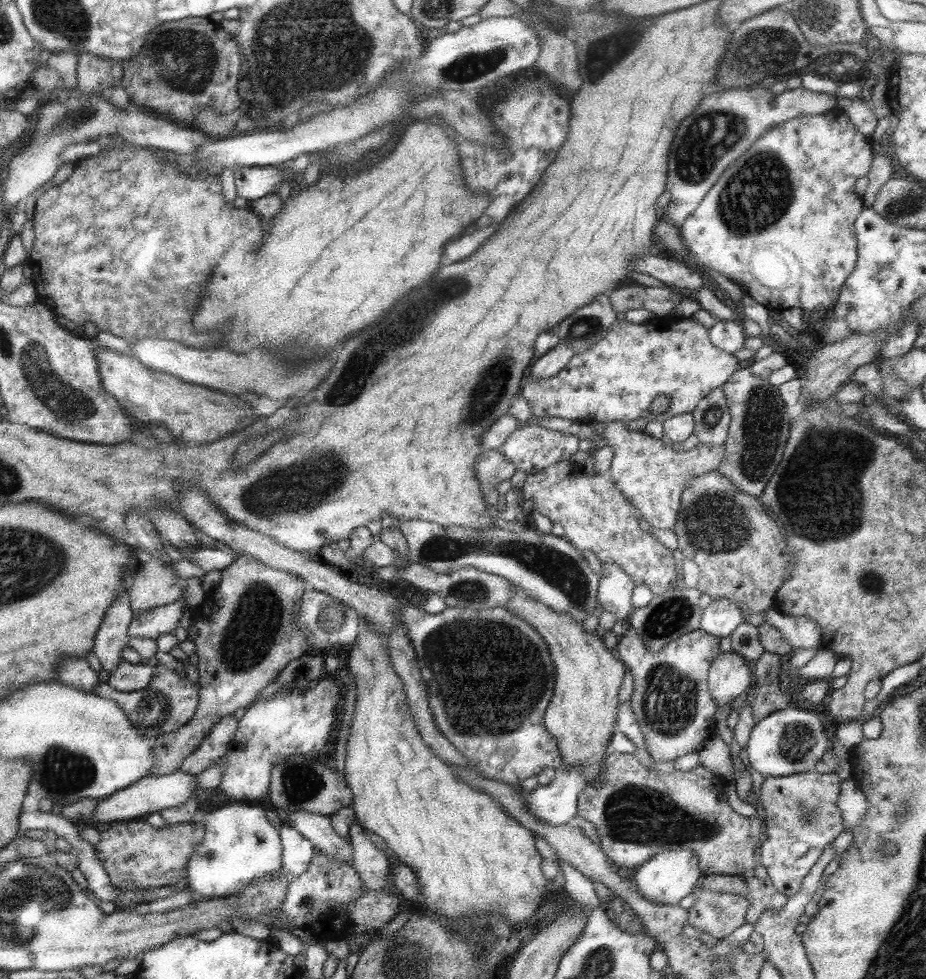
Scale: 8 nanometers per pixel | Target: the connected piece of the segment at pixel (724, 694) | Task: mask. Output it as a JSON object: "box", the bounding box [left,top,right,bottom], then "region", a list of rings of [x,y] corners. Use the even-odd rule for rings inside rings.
{"box":[706,651,754,707],"region":[[[731,651],[718,654],[711,661],[706,676],[708,692],[716,707],[729,706],[754,683],[751,665]]]}

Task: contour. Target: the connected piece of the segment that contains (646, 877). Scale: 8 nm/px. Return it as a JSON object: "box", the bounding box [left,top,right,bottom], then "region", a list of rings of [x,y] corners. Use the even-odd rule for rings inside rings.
{"box":[628,848,701,906],"region":[[[690,848],[658,852],[628,874],[637,892],[645,900],[653,904],[671,904],[673,906],[677,905],[681,898],[685,899],[692,892],[697,878],[701,876],[697,866],[696,854]]]}

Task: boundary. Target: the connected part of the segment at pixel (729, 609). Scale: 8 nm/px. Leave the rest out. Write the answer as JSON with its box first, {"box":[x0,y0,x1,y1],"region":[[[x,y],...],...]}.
{"box":[699,599,744,639],"region":[[[711,599],[702,610],[699,630],[721,639],[729,637],[739,624],[744,623],[740,608],[727,599]]]}

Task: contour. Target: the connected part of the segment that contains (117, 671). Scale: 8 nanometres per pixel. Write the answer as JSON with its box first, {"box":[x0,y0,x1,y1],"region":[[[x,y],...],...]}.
{"box":[107,659,153,692],"region":[[[121,659],[115,668],[112,668],[109,672],[109,676],[107,678],[107,685],[111,687],[113,690],[118,692],[139,692],[143,688],[147,688],[149,686],[149,682],[151,681],[151,677],[153,674],[153,667],[148,664],[131,664],[124,659]]]}

